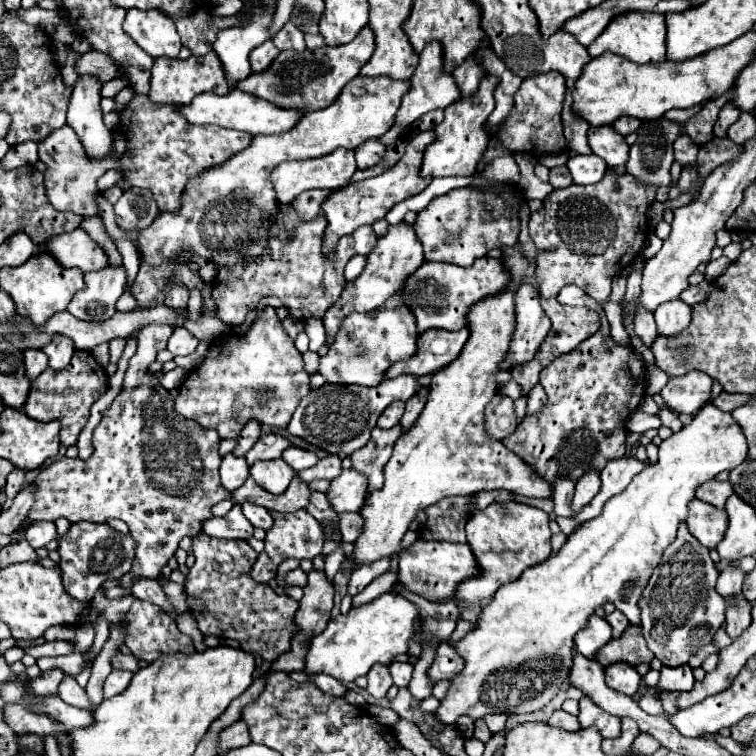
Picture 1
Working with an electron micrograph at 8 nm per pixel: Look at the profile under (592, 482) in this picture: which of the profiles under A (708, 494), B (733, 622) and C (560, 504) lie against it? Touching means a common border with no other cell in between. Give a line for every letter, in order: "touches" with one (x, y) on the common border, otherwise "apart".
A: apart
B: apart
C: touches (571, 500)

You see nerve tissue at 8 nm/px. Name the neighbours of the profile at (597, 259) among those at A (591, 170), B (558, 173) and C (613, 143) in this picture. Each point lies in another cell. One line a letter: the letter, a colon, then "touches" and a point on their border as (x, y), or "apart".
A: touches (592, 183)
B: touches (563, 187)
C: touches (615, 170)

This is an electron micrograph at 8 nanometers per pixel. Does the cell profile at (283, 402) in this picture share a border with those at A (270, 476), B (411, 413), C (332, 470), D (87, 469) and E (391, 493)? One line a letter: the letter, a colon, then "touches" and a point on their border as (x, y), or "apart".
A: apart
B: apart
C: apart
D: touches (195, 421)
E: apart

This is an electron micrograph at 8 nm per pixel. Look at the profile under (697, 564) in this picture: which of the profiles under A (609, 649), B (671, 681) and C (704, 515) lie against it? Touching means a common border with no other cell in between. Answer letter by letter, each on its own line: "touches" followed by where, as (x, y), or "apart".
A: touches (646, 642)
B: touches (675, 666)
C: touches (695, 536)

